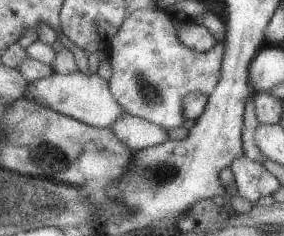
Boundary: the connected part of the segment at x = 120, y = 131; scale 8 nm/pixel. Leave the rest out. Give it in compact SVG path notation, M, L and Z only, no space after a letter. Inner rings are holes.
M122 113L108 128L128 150L139 151L168 140L166 131L140 117Z

